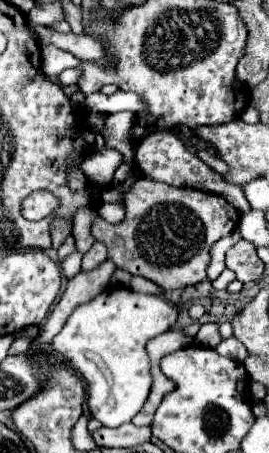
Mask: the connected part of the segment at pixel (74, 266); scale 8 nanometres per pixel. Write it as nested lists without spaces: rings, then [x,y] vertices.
[[[75,252],[75,254],[71,254],[65,262],[61,262],[61,268],[63,268],[63,270],[69,270],[69,280],[79,274],[79,270],[81,270],[81,258],[83,258],[81,252]]]

